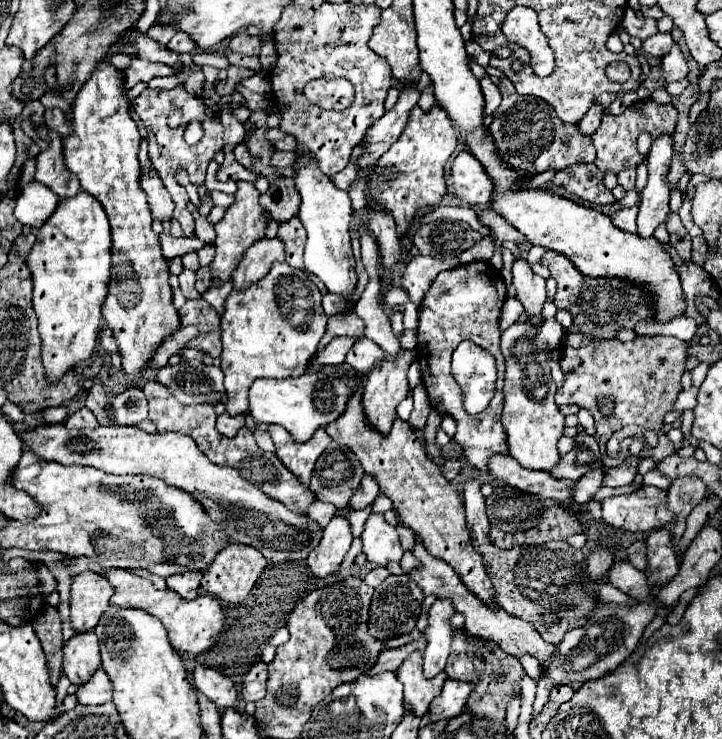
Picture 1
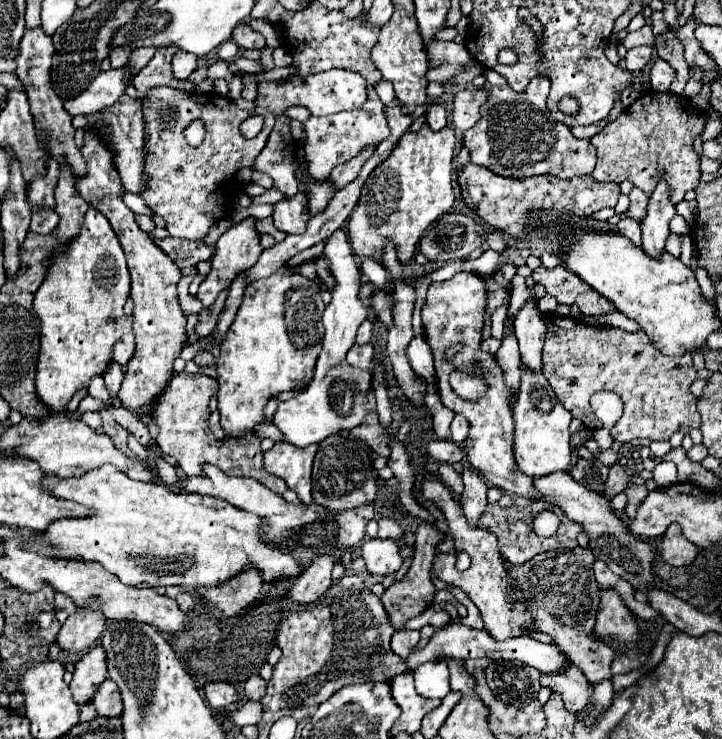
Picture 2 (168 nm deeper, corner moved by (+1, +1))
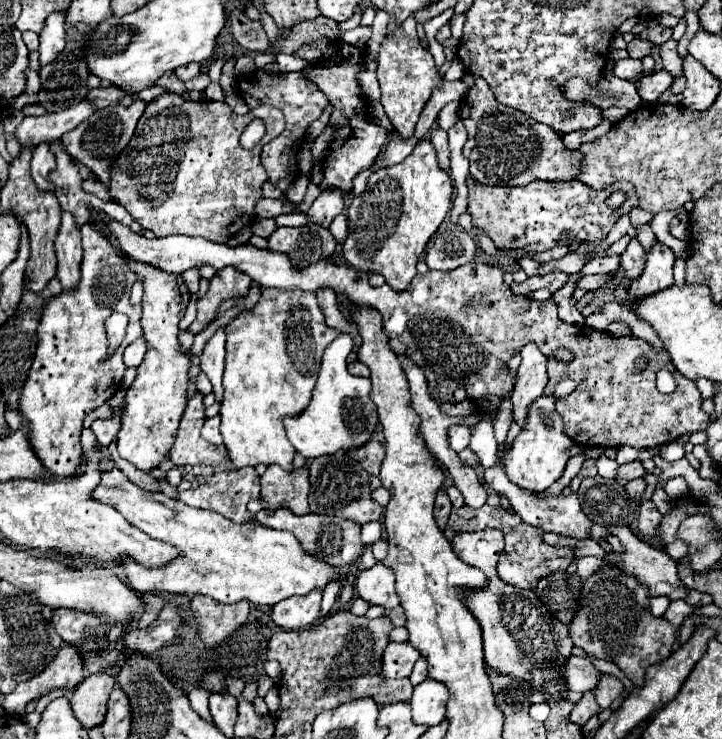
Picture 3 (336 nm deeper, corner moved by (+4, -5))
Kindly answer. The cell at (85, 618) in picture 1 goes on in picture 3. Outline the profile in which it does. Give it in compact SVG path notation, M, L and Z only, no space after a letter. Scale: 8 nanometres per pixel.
M62 644L52 662L32 680L18 684L14 692L2 698L2 706L6 714L24 716L24 708L32 698L48 694L52 688L68 688L72 690L84 678L82 656L74 644Z

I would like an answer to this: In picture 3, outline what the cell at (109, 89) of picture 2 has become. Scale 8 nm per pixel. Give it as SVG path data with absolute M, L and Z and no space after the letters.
M84 98L82 102L54 114L44 114L38 118L28 116L16 128L16 138L20 140L20 144L26 144L26 140L34 140L34 144L58 140L62 134L74 130L78 124L88 120L94 110L94 102Z

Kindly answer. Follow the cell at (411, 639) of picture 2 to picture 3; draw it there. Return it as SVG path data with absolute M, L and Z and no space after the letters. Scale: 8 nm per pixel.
M390 642L382 656L382 672L386 678L410 676L418 658L420 652L410 642Z

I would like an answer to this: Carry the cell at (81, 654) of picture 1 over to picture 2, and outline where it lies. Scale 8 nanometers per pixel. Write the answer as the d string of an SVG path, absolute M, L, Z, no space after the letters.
M101 644L93 646L83 654L83 658L77 662L73 680L71 680L71 694L77 704L91 702L93 694L97 692L97 686L107 678L107 662Z

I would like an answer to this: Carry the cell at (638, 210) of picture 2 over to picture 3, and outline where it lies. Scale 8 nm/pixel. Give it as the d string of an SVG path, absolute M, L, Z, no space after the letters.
M642 224L642 226L636 226L636 236L638 236L638 240L640 240L640 244L644 246L644 248L650 248L650 244L654 244L654 240L656 240L656 236L654 236L654 232L650 230L650 226L648 224Z

